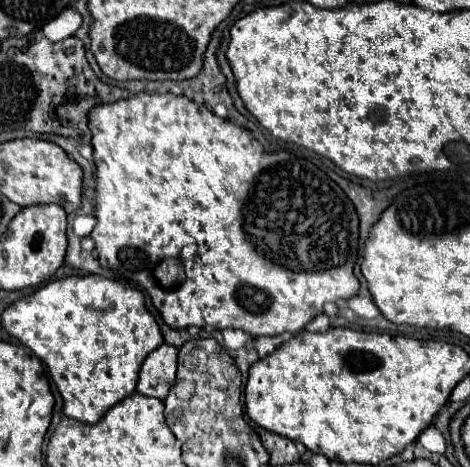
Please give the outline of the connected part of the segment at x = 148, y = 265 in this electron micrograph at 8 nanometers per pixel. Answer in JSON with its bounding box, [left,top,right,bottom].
[89,93,359,337]

